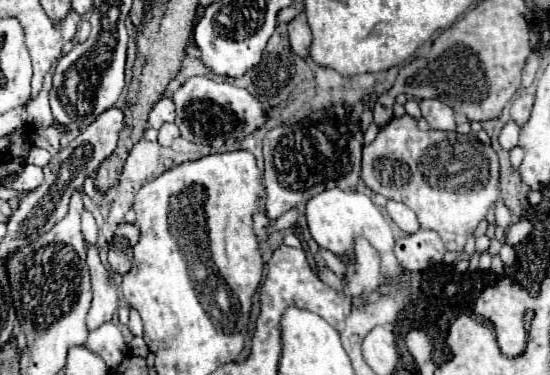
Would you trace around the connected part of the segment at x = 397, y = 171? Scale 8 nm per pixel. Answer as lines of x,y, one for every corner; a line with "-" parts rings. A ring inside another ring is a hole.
404,114
392,118
380,128
374,142
364,146
362,152
362,180
388,200
396,200
412,208
422,228
434,230
442,236
446,250
460,254
466,238
476,230
478,222
486,216
488,208
500,198
498,188
498,156
482,144
474,134
458,142
456,132
420,130
418,120
-
426,158
426,176
422,174
420,160
-
474,180
474,186
468,182
-
442,184
442,188
434,186

